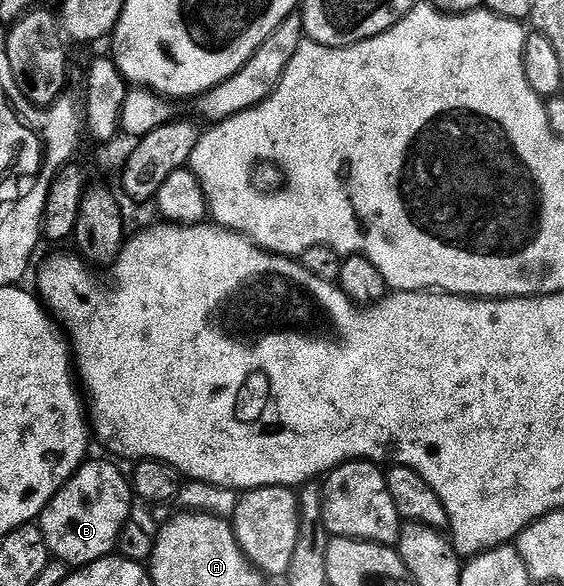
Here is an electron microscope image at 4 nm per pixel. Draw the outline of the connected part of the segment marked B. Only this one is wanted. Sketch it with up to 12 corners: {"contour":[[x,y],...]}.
{"contour":[[84,462],[38,520],[72,569],[109,558],[133,518],[129,476]]}

